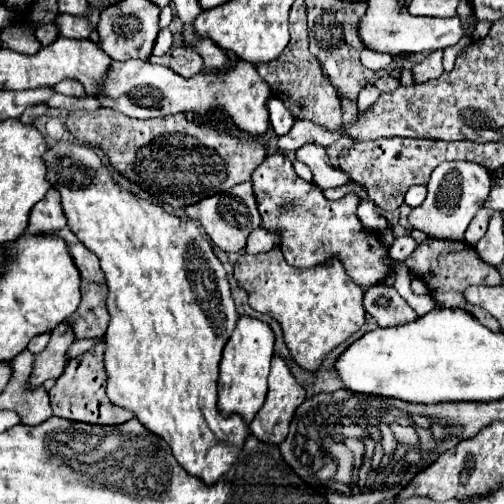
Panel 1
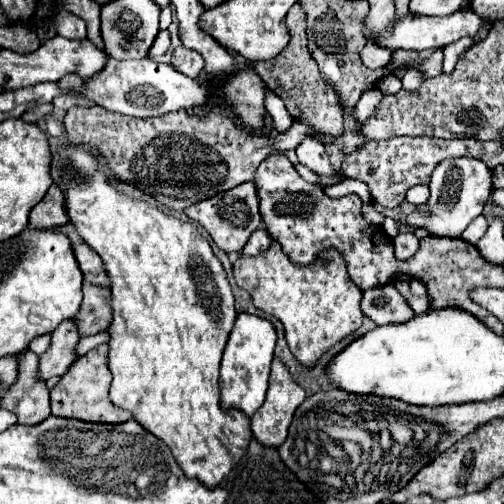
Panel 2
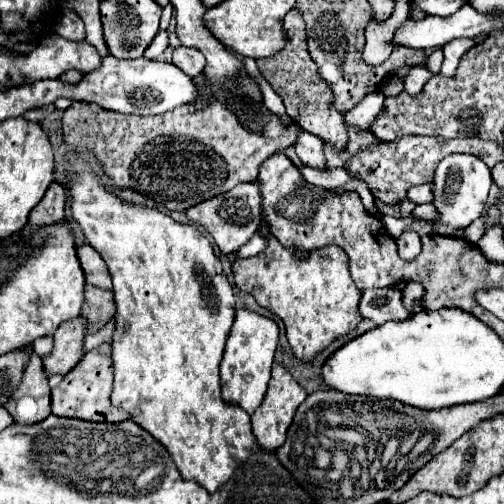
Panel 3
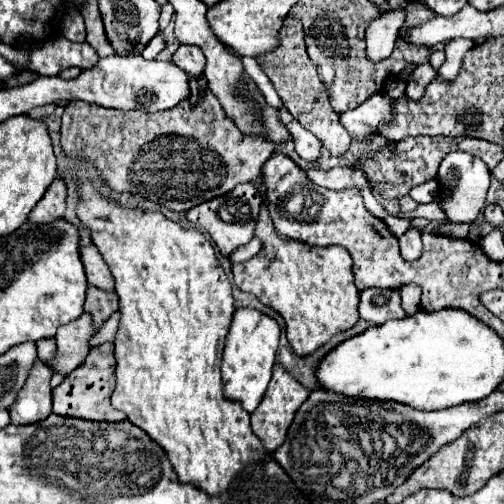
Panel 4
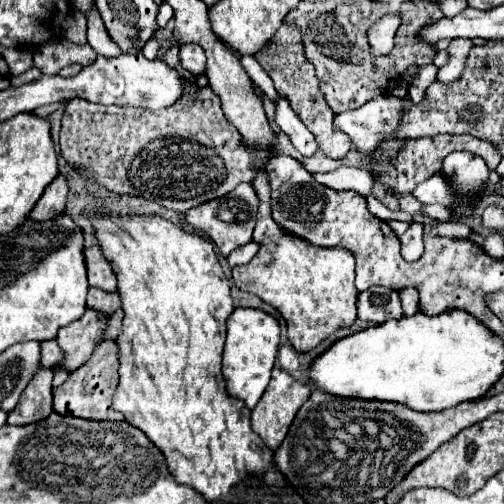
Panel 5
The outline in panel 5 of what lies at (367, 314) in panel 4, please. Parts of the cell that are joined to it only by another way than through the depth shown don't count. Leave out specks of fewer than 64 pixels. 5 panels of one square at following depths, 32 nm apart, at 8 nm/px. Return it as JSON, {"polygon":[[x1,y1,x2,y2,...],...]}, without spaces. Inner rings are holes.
{"polygon":[[372,286,358,294,358,318,370,324,382,324,390,318,402,318,398,292,382,286]]}

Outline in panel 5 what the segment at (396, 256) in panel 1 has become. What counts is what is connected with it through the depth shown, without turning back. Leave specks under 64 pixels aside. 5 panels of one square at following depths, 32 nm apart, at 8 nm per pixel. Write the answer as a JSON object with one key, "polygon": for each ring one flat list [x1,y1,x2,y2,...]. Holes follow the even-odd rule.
{"polygon":[[410,222,410,228,406,230,406,234,400,236,404,260,414,262,414,260,418,260,422,256,422,252,424,252,422,236,424,236,424,226,416,224,416,222]]}

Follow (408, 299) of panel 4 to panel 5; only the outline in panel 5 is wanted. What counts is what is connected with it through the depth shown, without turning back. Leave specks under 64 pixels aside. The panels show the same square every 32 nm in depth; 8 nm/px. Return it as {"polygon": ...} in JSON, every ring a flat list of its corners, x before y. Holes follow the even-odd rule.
{"polygon":[[404,288,400,290,402,308,406,316,414,316,418,312,418,290,416,288]]}

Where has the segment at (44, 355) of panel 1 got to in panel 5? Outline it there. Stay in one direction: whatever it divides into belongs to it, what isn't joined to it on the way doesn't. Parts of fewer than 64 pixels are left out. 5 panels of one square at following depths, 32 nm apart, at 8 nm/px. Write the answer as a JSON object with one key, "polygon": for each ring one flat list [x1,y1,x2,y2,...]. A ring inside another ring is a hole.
{"polygon":[[86,310,82,318,74,320,68,326,62,326,58,330,58,346,64,352,64,360,58,364,58,368,68,372,80,368,100,344,106,320,108,316,100,316,94,310]]}

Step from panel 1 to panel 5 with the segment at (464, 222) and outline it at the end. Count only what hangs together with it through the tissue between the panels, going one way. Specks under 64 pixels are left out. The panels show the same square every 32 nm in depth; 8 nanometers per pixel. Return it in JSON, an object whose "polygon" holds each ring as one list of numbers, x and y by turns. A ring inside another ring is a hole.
{"polygon":[[452,152,444,158,440,172,444,172,444,176,452,182,458,196,448,208,452,218,472,218,488,184,490,170,484,160,470,152]]}

